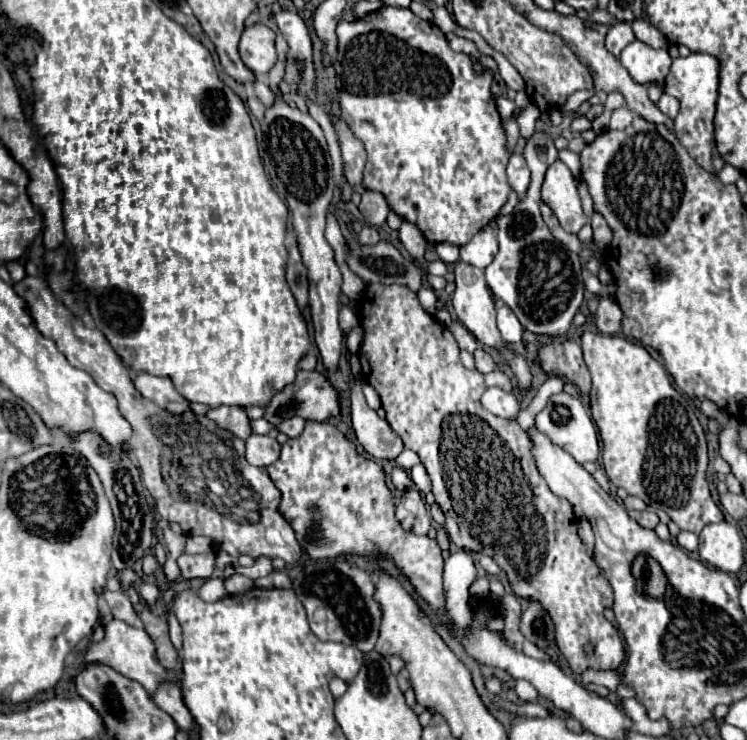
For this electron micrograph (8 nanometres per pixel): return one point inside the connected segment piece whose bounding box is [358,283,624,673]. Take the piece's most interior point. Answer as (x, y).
(483, 476)

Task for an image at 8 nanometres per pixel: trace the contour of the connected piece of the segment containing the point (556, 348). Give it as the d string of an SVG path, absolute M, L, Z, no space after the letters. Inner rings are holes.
M554 339L544 345L538 353L540 367L544 373L554 373L572 381L584 395L590 393L590 373L582 359L582 349L574 341Z

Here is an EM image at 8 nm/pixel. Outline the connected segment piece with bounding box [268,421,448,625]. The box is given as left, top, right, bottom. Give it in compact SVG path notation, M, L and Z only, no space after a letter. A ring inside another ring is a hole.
M308 421L302 435L288 439L282 445L280 459L268 465L268 475L274 481L274 485L280 489L280 507L278 507L280 513L294 529L300 547L312 559L334 559L338 555L388 553L394 559L394 563L400 567L400 571L410 579L416 593L422 595L430 603L430 607L440 615L440 619L448 625L448 619L444 617L444 589L442 589L444 559L438 543L434 539L418 537L402 529L402 525L394 517L394 501L390 489L386 487L382 467L358 455L356 447L334 425Z

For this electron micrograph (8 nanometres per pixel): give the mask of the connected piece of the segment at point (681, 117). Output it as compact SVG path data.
M690 53L688 57L678 57L672 61L672 69L666 77L664 91L680 101L680 113L674 119L674 133L680 143L688 149L690 157L704 167L708 173L716 175L712 167L712 147L714 147L714 111L718 97L718 61L708 53Z

